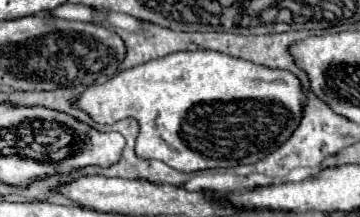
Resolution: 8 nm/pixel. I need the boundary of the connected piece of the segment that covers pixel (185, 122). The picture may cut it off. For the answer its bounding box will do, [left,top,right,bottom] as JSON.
[78,51,304,173]

